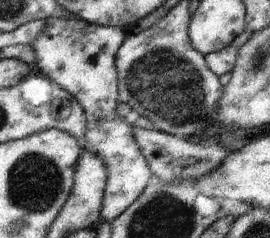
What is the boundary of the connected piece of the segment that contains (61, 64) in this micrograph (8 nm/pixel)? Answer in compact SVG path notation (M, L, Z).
M52 18L44 22L44 30L30 42L36 55L36 65L64 90L73 94L86 114L88 126L83 147L100 156L108 172L104 191L101 218L112 222L140 196L153 175L142 156L140 146L134 140L131 123L118 116L118 75L116 53L128 33L118 27L92 25L80 18Z

